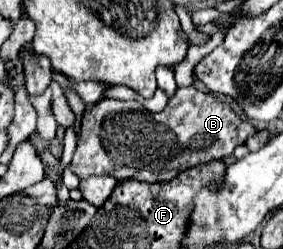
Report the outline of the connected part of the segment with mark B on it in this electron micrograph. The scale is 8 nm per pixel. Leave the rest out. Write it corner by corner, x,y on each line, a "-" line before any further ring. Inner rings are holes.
178,87
176,93
168,99
168,105
160,113
148,111
138,101
102,99
98,105
86,109
82,115
82,133
74,157
70,161
70,169
78,179
88,179
92,175
112,175
118,181
136,179
146,183
164,183
170,181
180,171
182,159
186,159
188,167
210,163
214,159
224,159
232,155
238,145
244,145
246,139
256,131
258,129
248,119
236,115
228,103
216,99
210,93
206,95
194,87

